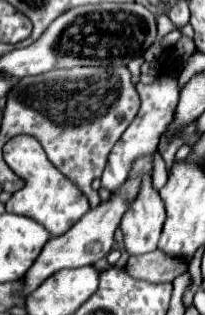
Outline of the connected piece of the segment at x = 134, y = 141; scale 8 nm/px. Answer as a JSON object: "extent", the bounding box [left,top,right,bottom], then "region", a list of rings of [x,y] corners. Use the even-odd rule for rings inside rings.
{"extent":[102,73,180,193],"region":[[[160,73],[158,81],[154,81],[150,85],[138,83],[136,89],[138,89],[138,95],[140,95],[140,101],[142,101],[140,111],[134,117],[134,121],[128,125],[128,129],[122,133],[122,137],[118,139],[118,143],[114,145],[114,149],[112,149],[110,157],[108,157],[104,175],[102,175],[102,187],[106,187],[110,193],[114,189],[118,189],[126,181],[126,175],[128,175],[130,165],[132,165],[134,159],[138,159],[142,155],[148,155],[148,153],[152,153],[158,147],[160,135],[164,133],[164,129],[168,127],[168,123],[174,117],[174,107],[178,103],[178,93],[180,93],[178,79],[172,77],[172,75],[168,75],[168,73]]]}

